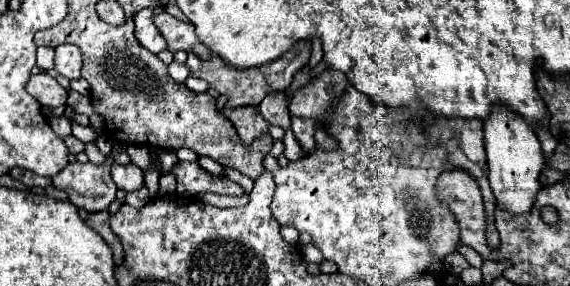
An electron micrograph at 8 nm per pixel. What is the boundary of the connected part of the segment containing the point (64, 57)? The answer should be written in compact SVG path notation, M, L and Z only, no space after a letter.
M60 44L56 46L56 72L74 80L80 78L80 70L82 70L82 52L80 48L72 46L72 44Z

